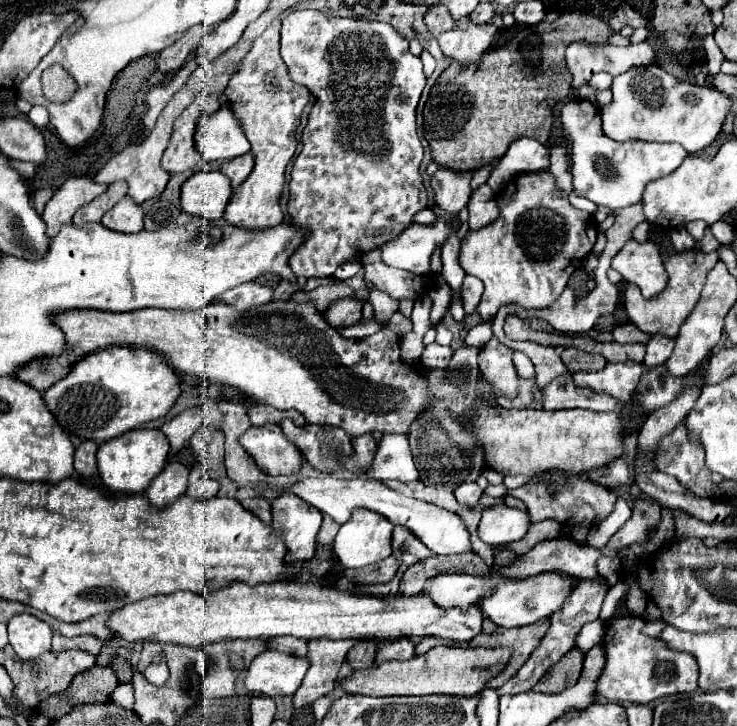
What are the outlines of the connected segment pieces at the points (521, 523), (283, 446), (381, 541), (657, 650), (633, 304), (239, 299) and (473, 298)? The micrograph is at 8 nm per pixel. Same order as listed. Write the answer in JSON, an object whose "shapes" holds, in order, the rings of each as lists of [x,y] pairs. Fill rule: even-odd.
{"shapes":[[[[497,504],[483,510],[483,518],[479,522],[479,538],[491,546],[505,546],[509,542],[521,540],[529,526],[531,520],[525,510]]],[[[265,424],[259,428],[251,426],[239,442],[269,476],[295,476],[303,466],[301,452],[285,440],[277,424]]],[[[357,508],[357,510],[353,510],[351,518],[337,532],[333,552],[337,554],[343,568],[361,568],[361,566],[367,566],[373,562],[381,562],[383,558],[387,558],[391,554],[391,532],[393,532],[393,524],[389,520],[385,520],[385,516]]],[[[635,614],[613,616],[605,624],[603,648],[605,648],[605,668],[601,680],[597,680],[597,694],[623,704],[651,704],[657,698],[693,692],[697,688],[697,660],[687,652],[673,650],[661,638],[643,634],[647,622]]],[[[689,250],[689,252],[681,252],[681,254],[673,254],[665,260],[665,270],[669,274],[669,282],[665,286],[665,290],[661,294],[657,294],[655,298],[641,298],[639,288],[629,284],[625,290],[625,310],[629,320],[641,328],[641,332],[647,334],[663,334],[669,338],[675,338],[685,316],[695,308],[697,300],[701,298],[701,288],[705,284],[705,276],[707,272],[719,262],[717,252],[701,252],[701,250]]],[[[247,282],[247,284],[241,284],[241,286],[221,294],[217,300],[225,302],[225,304],[231,304],[237,310],[245,312],[253,306],[261,306],[261,304],[271,302],[273,300],[273,290],[267,288],[267,286],[261,286],[257,282]]],[[[465,276],[463,286],[461,286],[461,302],[463,302],[467,314],[475,312],[479,300],[481,300],[481,294],[483,294],[483,284],[481,284],[481,280],[477,280],[477,278],[473,278],[473,276]]]]}

